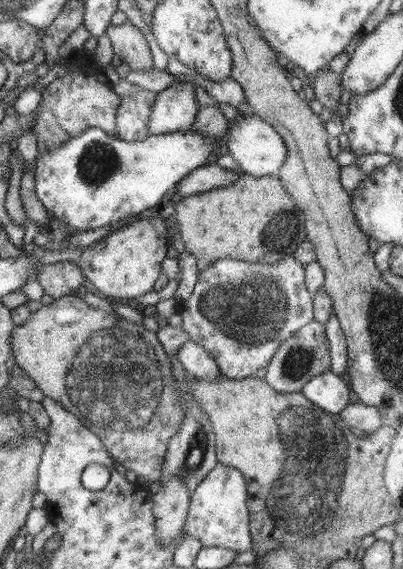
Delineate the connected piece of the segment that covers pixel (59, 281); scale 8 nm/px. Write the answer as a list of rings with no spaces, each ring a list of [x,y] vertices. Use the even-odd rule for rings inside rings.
[[[61,261],[48,266],[39,266],[36,280],[42,285],[45,294],[56,299],[70,295],[72,290],[80,288],[84,282],[84,273],[77,264]]]

